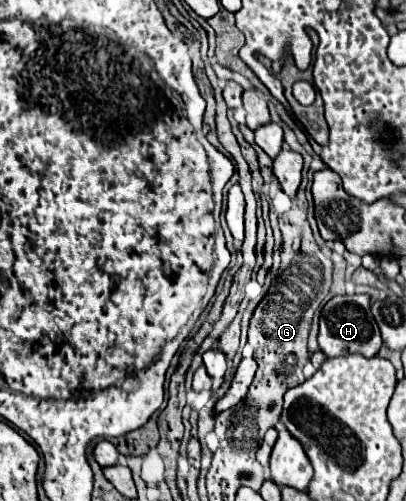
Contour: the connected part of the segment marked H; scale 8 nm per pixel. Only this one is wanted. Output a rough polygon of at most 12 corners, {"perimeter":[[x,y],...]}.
{"perimeter":[[368,294],[326,302],[318,346],[328,358],[382,346]]}

